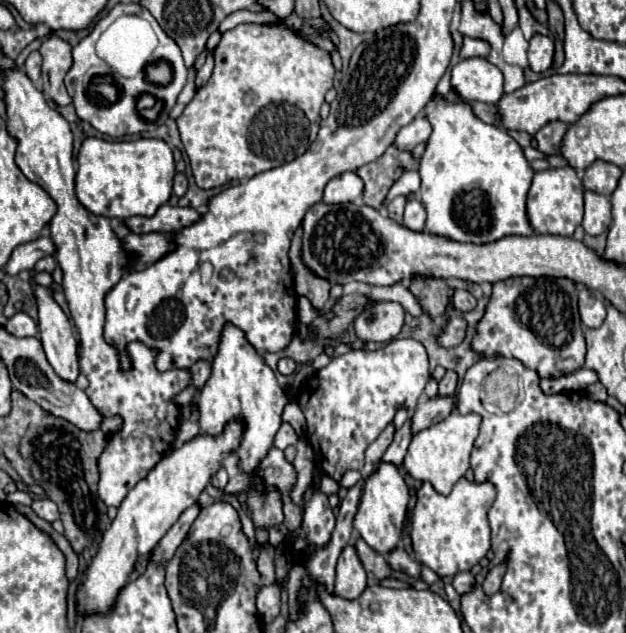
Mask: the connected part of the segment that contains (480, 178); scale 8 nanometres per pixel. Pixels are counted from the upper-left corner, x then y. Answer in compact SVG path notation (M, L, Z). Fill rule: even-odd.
M434 97L426 115L432 123L432 137L426 143L426 151L420 157L420 201L428 213L426 229L436 235L444 235L456 241L486 245L508 235L536 235L526 215L526 195L534 177L532 167L522 155L520 145L498 125L482 123L464 101L444 101Z

